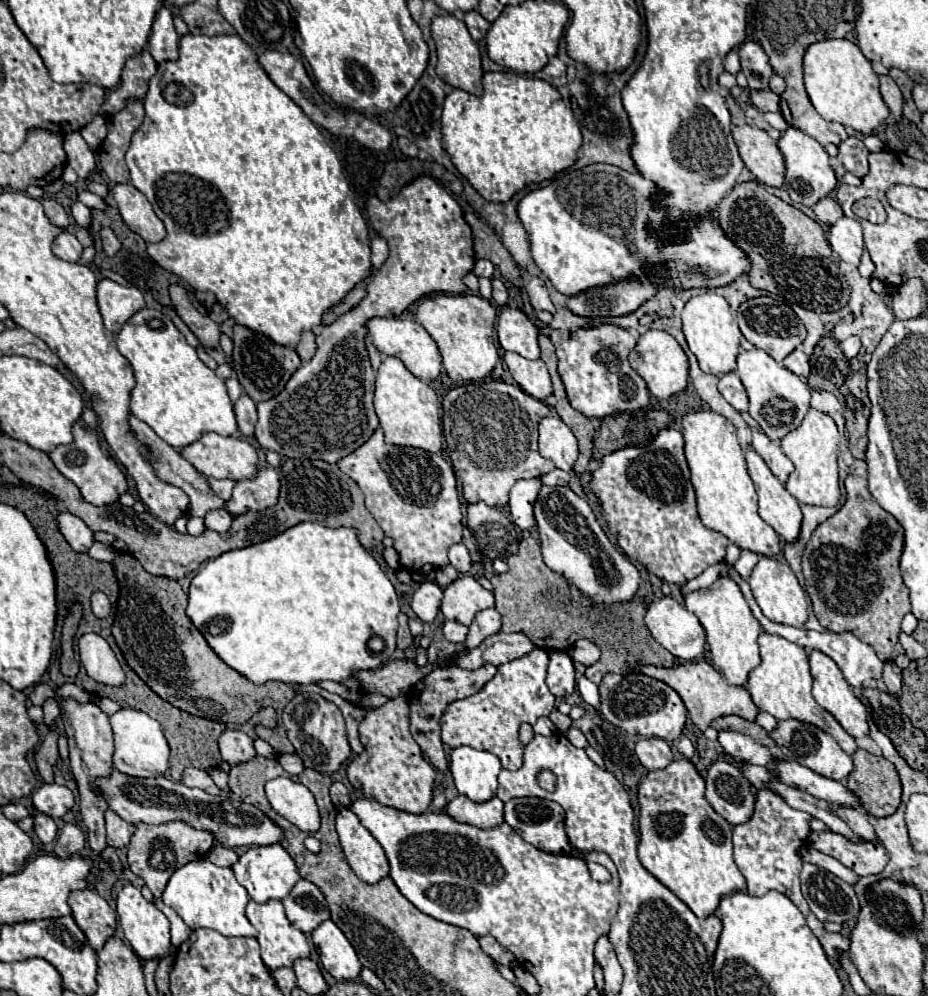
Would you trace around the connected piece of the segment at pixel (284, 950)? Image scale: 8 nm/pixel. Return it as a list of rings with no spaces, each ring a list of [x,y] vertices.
[[[270,899],[266,903],[248,901],[248,905],[246,905],[246,917],[258,929],[258,943],[260,943],[260,949],[262,949],[262,961],[266,963],[268,969],[292,967],[294,959],[308,957],[308,953],[310,953],[308,939],[306,939],[306,935],[300,929],[296,929],[288,921],[288,917],[286,917],[284,907],[282,907],[280,901],[276,901],[276,899]]]

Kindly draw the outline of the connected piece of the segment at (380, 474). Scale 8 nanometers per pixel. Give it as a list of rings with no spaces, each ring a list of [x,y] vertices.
[[[376,429],[362,447],[342,457],[338,467],[362,489],[366,509],[394,539],[404,569],[420,571],[426,563],[434,567],[448,563],[448,547],[462,541],[462,511],[452,465],[440,453],[390,445],[384,441],[382,429]]]

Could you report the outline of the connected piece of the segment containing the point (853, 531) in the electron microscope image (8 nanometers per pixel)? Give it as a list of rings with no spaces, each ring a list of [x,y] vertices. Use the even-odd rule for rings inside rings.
[[[854,459],[846,477],[846,503],[842,509],[826,519],[812,533],[804,555],[802,555],[802,571],[806,579],[806,593],[812,599],[814,613],[822,627],[834,633],[854,633],[860,641],[868,643],[880,661],[892,661],[900,653],[904,653],[898,643],[900,621],[910,611],[910,593],[900,575],[900,555],[904,547],[904,531],[898,521],[886,513],[876,499],[870,495],[866,485],[866,461]]]

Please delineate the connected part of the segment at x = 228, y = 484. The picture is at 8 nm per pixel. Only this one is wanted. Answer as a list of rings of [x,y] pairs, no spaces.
[[[212,479],[212,489],[216,489],[216,493],[224,497],[224,501],[230,499],[234,485],[236,485],[234,479]]]

